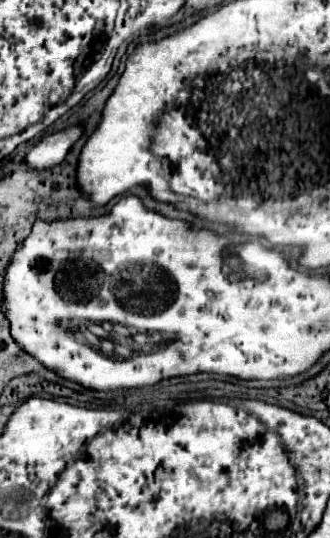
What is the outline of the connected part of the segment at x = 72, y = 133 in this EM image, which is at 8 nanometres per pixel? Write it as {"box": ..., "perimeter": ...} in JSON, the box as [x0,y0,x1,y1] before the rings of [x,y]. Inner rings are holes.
{"box":[24,125,82,171],"perimeter":[[[68,125],[62,131],[46,135],[36,145],[32,145],[30,151],[24,155],[26,167],[32,171],[44,171],[54,165],[60,165],[68,149],[78,141],[80,135],[82,135],[80,125]]]}

